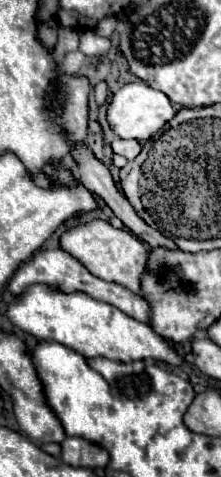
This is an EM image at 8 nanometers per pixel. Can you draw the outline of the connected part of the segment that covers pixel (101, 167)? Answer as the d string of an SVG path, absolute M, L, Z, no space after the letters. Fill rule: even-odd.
M87 146L73 150L73 160L79 166L79 180L83 182L83 186L89 192L101 196L105 200L105 204L113 210L113 214L125 224L125 228L129 228L139 240L143 240L151 248L165 246L167 250L177 250L173 240L169 240L169 238L163 240L163 234L159 230L153 230L149 224L145 224L135 214L133 206L127 202L127 198L123 194L119 194L119 190L115 188L109 168L103 162L99 162Z

